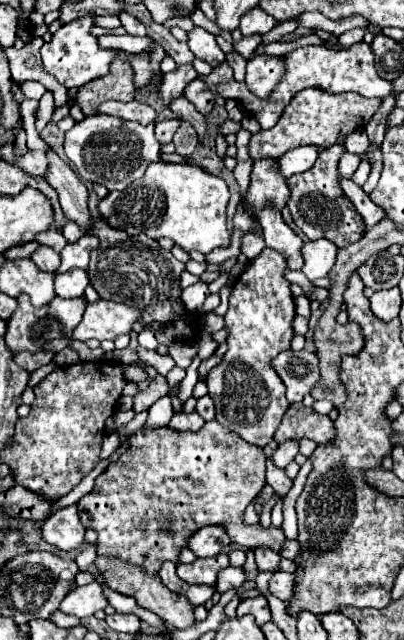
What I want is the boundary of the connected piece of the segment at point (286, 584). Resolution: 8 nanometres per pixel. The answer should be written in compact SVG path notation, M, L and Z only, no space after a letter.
M288 572L272 574L272 578L270 578L270 592L274 596L278 596L280 600L288 602L296 594L296 578L294 578L294 574L288 574Z

